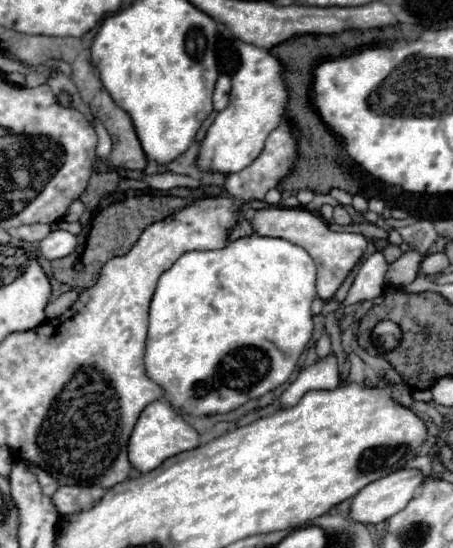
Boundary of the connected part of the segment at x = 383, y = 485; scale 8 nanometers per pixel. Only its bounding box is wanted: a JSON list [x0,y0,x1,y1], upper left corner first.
[349,468,425,524]

